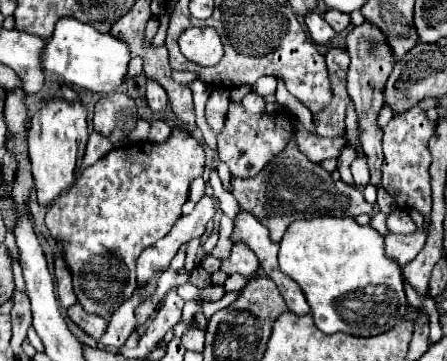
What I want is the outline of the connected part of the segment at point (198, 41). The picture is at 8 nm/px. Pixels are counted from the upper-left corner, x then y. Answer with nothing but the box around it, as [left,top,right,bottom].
[179,27,223,66]

